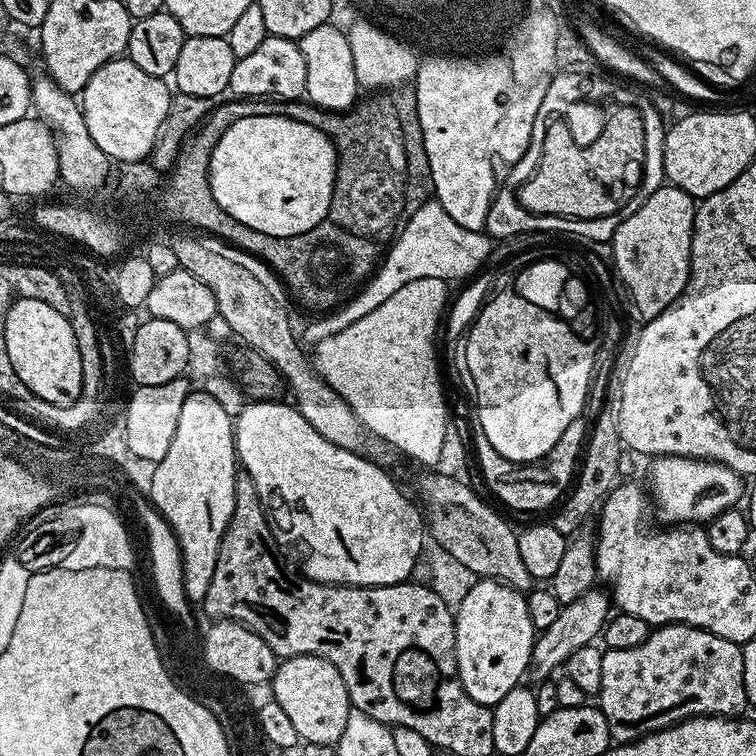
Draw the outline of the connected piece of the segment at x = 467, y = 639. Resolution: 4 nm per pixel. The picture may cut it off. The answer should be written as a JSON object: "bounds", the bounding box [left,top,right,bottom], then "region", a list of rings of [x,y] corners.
{"bounds":[454,578,538,706],"region":[[[483,578],[477,579],[466,594],[466,598],[462,599],[460,604],[454,608],[456,618],[456,665],[458,666],[458,674],[462,686],[466,690],[466,694],[470,694],[470,698],[474,698],[474,702],[479,704],[487,704],[495,706],[498,702],[502,702],[502,698],[506,698],[506,694],[510,694],[510,690],[514,690],[523,680],[528,672],[528,663],[532,660],[532,648],[536,644],[538,635],[536,627],[530,622],[530,614],[528,613],[527,599],[517,589],[510,588],[506,584],[501,584],[498,580],[486,580]]]}

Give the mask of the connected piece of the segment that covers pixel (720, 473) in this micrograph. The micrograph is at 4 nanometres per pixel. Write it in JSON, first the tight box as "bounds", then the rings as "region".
{"bounds":[646,456,746,526],"region":[[[689,456],[655,457],[647,471],[646,480],[652,483],[650,500],[655,511],[657,508],[664,519],[661,521],[672,526],[703,525],[727,508],[737,507],[746,492],[745,481],[739,472],[730,470],[717,460],[695,460]]]}

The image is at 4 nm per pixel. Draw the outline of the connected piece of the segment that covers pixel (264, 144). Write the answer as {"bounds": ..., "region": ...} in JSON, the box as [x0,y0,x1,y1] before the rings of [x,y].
{"bounds":[208,114,336,236],"region":[[[265,114],[262,118],[238,118],[229,126],[226,130],[226,134],[222,134],[222,138],[218,138],[218,142],[210,154],[208,182],[214,202],[218,202],[218,206],[222,206],[222,210],[226,210],[226,214],[230,214],[230,218],[242,222],[242,226],[250,226],[262,234],[270,234],[271,236],[293,236],[294,234],[302,234],[314,226],[325,223],[328,218],[328,211],[330,210],[333,184],[335,181],[336,145],[332,137],[329,136],[328,133],[323,132],[321,128],[315,128],[306,122],[298,122],[297,120],[284,120],[280,116],[269,116]]]}

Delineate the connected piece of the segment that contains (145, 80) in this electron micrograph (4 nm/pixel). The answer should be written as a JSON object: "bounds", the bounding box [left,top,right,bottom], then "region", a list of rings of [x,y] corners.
{"bounds":[82,58,173,164],"region":[[[121,58],[106,62],[106,66],[94,70],[94,78],[86,82],[82,93],[86,130],[90,138],[94,138],[98,150],[102,150],[108,156],[109,161],[129,164],[135,160],[148,160],[160,136],[160,129],[164,127],[168,117],[173,95],[173,89],[167,79],[154,74],[146,74],[146,70],[142,70],[142,66],[138,66],[133,60]]]}

